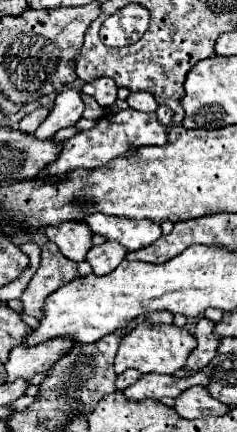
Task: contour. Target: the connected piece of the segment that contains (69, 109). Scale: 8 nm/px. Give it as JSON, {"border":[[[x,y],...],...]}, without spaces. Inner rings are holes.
{"border":[[[68,87],[60,91],[54,101],[54,109],[46,117],[46,121],[36,129],[34,137],[42,141],[50,139],[58,129],[72,127],[82,117],[82,111],[84,111],[84,101],[80,89]]]}

